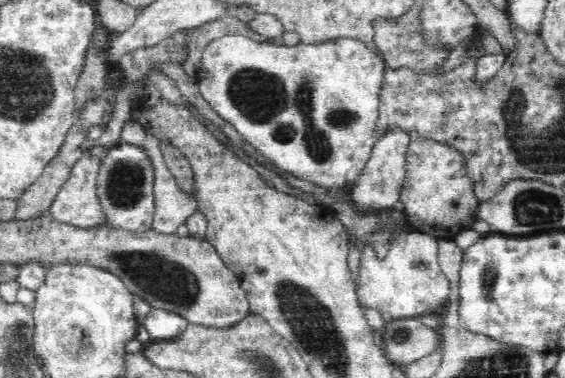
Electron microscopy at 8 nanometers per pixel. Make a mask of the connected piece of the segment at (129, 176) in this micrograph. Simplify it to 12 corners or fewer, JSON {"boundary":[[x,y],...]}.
{"boundary":[[120,140],[103,159],[97,194],[105,223],[152,229],[154,171]]}

